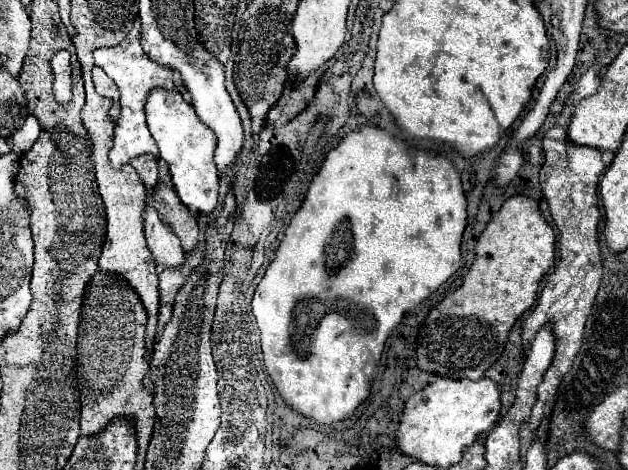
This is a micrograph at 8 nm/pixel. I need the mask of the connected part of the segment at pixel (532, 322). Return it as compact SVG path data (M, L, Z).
M593 65L575 85L575 91L569 97L563 121L557 127L553 127L551 131L547 131L545 139L543 139L545 163L543 163L541 173L539 173L539 183L541 183L541 193L549 203L551 219L553 219L555 227L559 229L559 241L557 241L559 261L557 261L555 271L545 277L547 281L545 281L545 287L539 295L539 305L523 321L521 339L523 339L523 359L525 359L535 333L541 327L551 325L553 335L555 335L555 357L553 357L547 373L543 375L543 383L539 385L539 399L533 405L533 413L531 413L529 421L525 423L525 429L521 431L523 453L533 443L537 427L547 417L549 401L555 399L555 393L557 393L557 387L559 387L561 379L565 377L565 373L573 365L575 353L581 347L583 327L585 327L587 315L591 313L591 307L593 307L593 301L595 301L595 295L597 295L597 289L599 289L599 281L601 281L601 275L603 275L603 271L601 271L601 249L599 249L599 239L597 239L599 221L601 221L601 211L599 211L599 203L597 203L597 183L599 183L599 177L605 169L603 159L601 159L601 151L597 151L593 147L571 147L565 139L567 137L565 125L571 117L569 111L573 111L575 105L581 99L585 99L589 95L595 95L599 83L601 83L599 67Z

